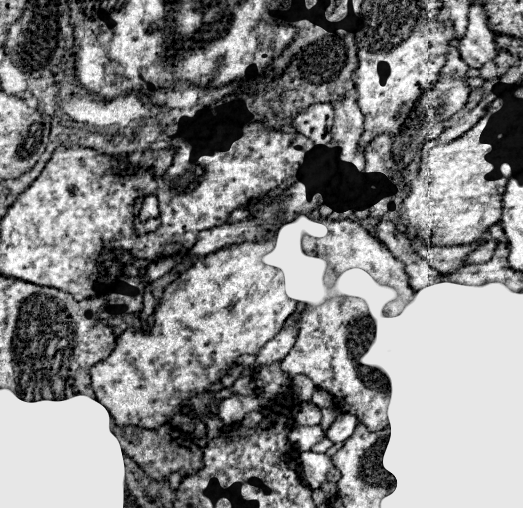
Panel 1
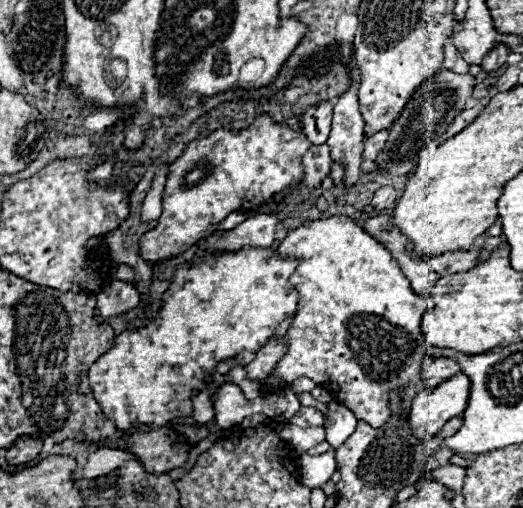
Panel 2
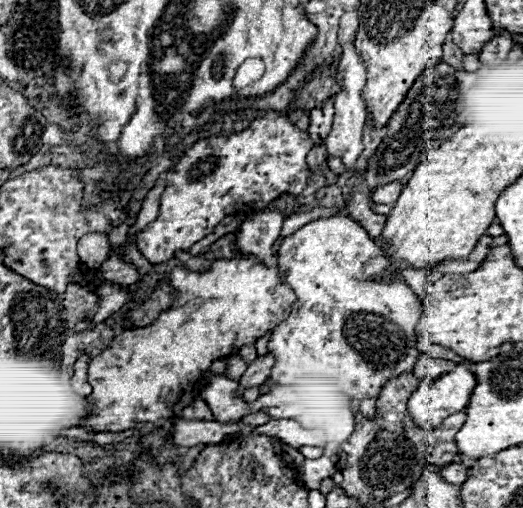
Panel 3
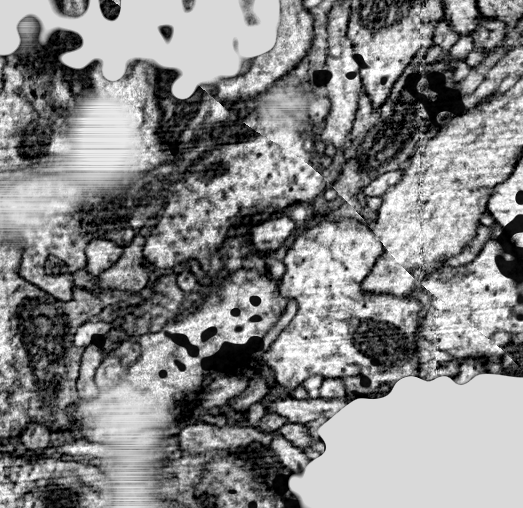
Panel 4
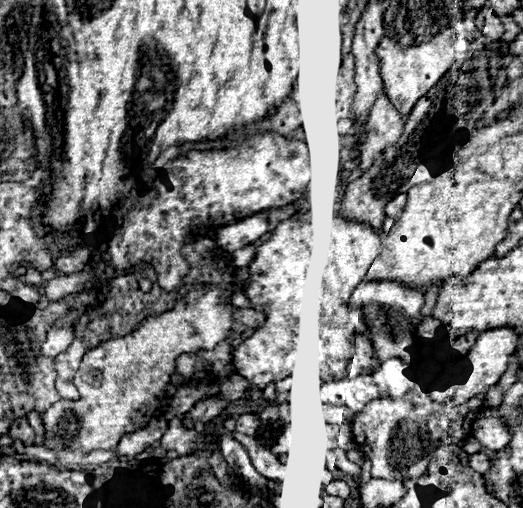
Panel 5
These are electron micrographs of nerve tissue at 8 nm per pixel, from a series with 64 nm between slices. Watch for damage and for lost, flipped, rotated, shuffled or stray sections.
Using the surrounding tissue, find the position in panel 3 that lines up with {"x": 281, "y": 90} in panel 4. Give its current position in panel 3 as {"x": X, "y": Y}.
{"x": 289, "y": 97}

